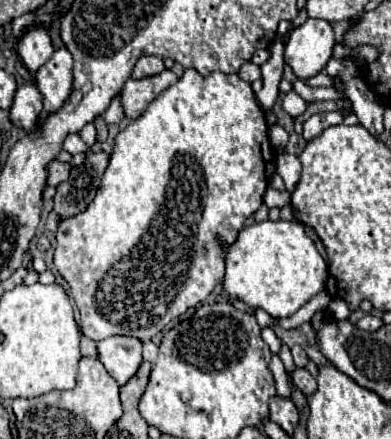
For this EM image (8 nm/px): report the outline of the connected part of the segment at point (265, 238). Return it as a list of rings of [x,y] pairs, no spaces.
[[[285,220],[253,222],[239,230],[233,244],[221,244],[221,248],[225,252],[225,294],[251,308],[263,308],[275,318],[291,316],[325,288],[327,264],[305,234],[303,224]]]

